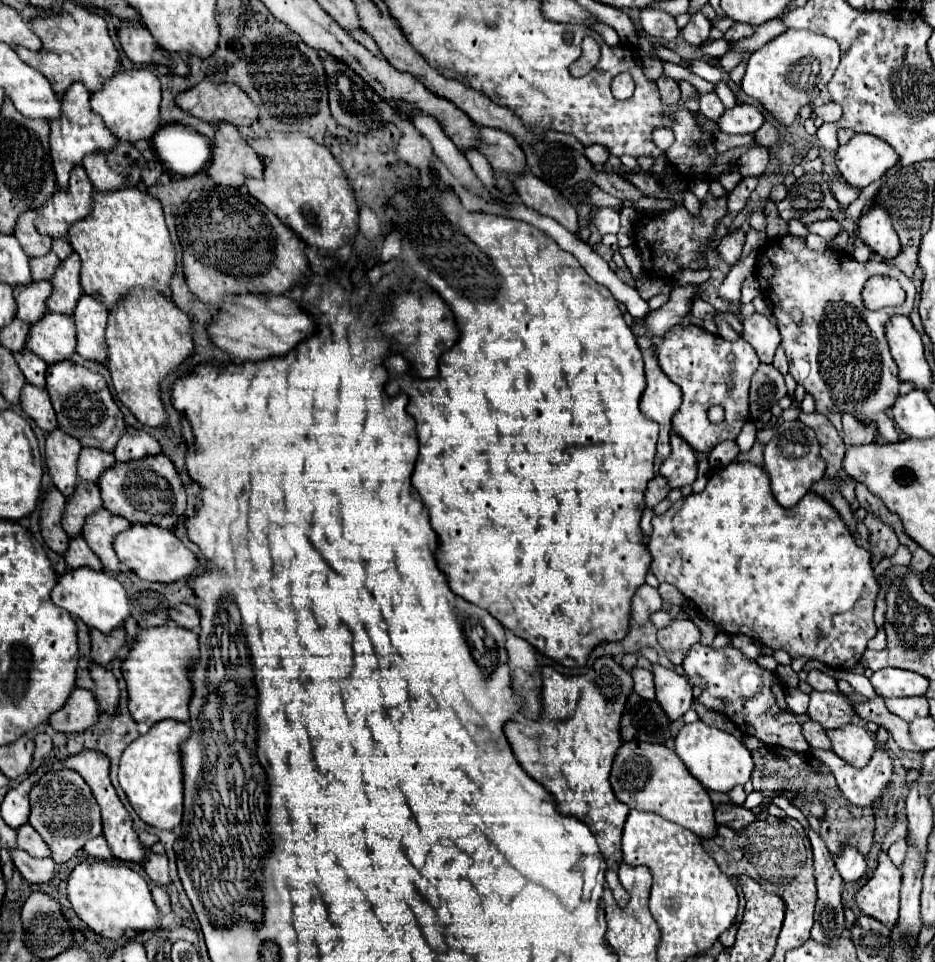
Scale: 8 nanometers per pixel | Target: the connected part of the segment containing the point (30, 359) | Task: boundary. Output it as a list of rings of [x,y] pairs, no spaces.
[[[28,348],[16,352],[14,358],[16,358],[22,374],[26,376],[26,382],[30,382],[30,384],[34,384],[38,388],[44,388],[48,364],[40,356],[34,356],[34,352],[30,352]]]

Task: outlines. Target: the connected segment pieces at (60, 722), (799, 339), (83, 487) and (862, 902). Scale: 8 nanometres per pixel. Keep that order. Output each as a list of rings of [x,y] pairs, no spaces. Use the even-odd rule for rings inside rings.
[[[74,688],[64,708],[50,716],[50,726],[58,732],[82,732],[98,720],[98,704],[90,690]]]
[[[782,236],[774,242],[770,242],[764,250],[758,252],[758,262],[756,262],[756,280],[760,282],[762,294],[772,302],[772,314],[776,318],[776,326],[782,334],[782,348],[786,350],[788,362],[790,362],[790,374],[792,378],[804,386],[808,394],[814,396],[816,402],[816,412],[828,416],[832,412],[838,414],[876,414],[876,412],[886,412],[894,400],[898,398],[898,388],[900,388],[900,378],[898,378],[898,366],[894,364],[890,356],[890,348],[884,336],[884,326],[894,314],[910,314],[912,304],[914,304],[914,294],[916,288],[910,278],[906,278],[896,266],[886,264],[886,262],[858,262],[854,260],[848,252],[842,250],[832,250],[832,252],[814,252],[806,246],[804,240],[796,236]],[[876,274],[888,274],[896,278],[904,292],[906,300],[900,306],[892,308],[882,308],[878,312],[870,312],[862,300],[860,292],[870,276]],[[790,310],[802,310],[804,320],[802,324],[794,324],[790,320]]]
[[[78,478],[72,496],[66,498],[66,508],[62,514],[62,528],[66,530],[66,534],[68,536],[82,534],[84,518],[96,512],[98,508],[102,508],[98,484]]]
[[[880,852],[878,868],[854,896],[862,914],[880,920],[888,928],[894,928],[900,910],[898,906],[900,882],[902,882],[900,868],[892,864],[886,852]]]

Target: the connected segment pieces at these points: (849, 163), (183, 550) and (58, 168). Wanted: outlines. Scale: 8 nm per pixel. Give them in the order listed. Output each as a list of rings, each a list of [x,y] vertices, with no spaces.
[[[856,134],[836,152],[836,166],[842,178],[856,188],[880,180],[898,162],[898,154],[884,140],[872,134]]]
[[[130,524],[128,530],[114,538],[114,550],[120,562],[148,582],[176,582],[200,572],[196,556],[176,538],[172,530],[164,530],[156,524]]]
[[[72,84],[60,98],[62,114],[54,120],[50,120],[50,154],[52,154],[52,166],[56,172],[56,182],[62,190],[68,188],[68,176],[70,168],[74,164],[80,164],[86,154],[92,152],[106,152],[116,144],[114,134],[106,128],[102,118],[92,112],[90,108],[90,92],[82,88],[82,84]]]

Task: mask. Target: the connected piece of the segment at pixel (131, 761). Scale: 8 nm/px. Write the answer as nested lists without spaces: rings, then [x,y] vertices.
[[[162,720],[144,736],[138,736],[122,754],[118,784],[128,796],[134,812],[146,824],[158,830],[174,830],[182,820],[182,764],[180,742],[190,736],[190,724],[178,720]]]

